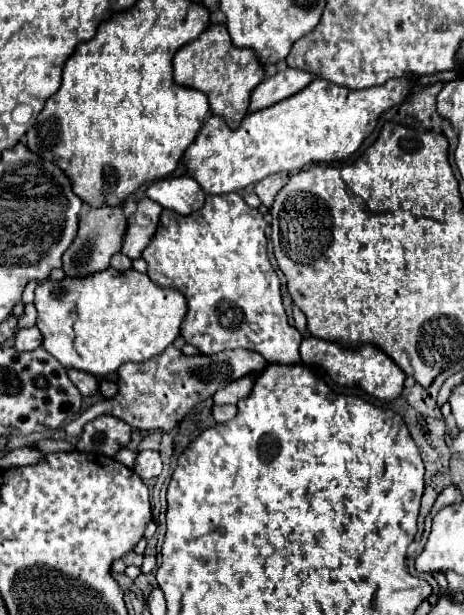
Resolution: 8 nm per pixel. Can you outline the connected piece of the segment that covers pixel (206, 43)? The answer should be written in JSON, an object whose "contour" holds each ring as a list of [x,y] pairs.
{"contour":[[[211,24],[197,40],[183,46],[173,56],[173,80],[179,86],[195,88],[207,94],[211,112],[225,118],[229,128],[237,128],[247,114],[253,88],[265,78],[263,66],[251,50],[239,50],[231,44],[225,24]]]}

